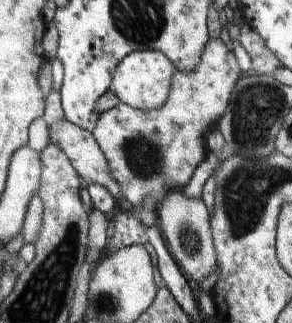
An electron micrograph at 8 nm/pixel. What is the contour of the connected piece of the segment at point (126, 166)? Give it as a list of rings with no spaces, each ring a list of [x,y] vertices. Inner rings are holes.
[[[210,37],[199,65],[191,73],[175,70],[169,97],[161,109],[143,112],[120,101],[115,107],[100,113],[92,134],[106,157],[113,179],[121,185],[122,195],[132,206],[141,206],[147,197],[155,199],[158,206],[171,189],[184,188],[191,181],[197,165],[205,157],[204,139],[206,132],[211,131],[209,125],[215,123],[217,126],[218,119],[227,109],[233,86],[242,75],[233,52],[227,49],[221,38]]]

